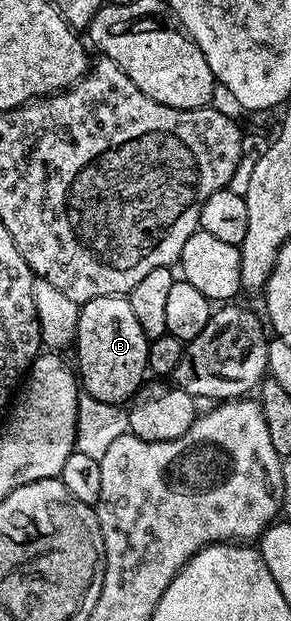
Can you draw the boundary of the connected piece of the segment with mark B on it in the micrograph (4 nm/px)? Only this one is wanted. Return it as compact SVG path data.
M126 295L93 298L81 305L73 353L79 359L77 376L88 396L101 402L126 405L143 387L147 370L145 330L141 330L133 306Z

